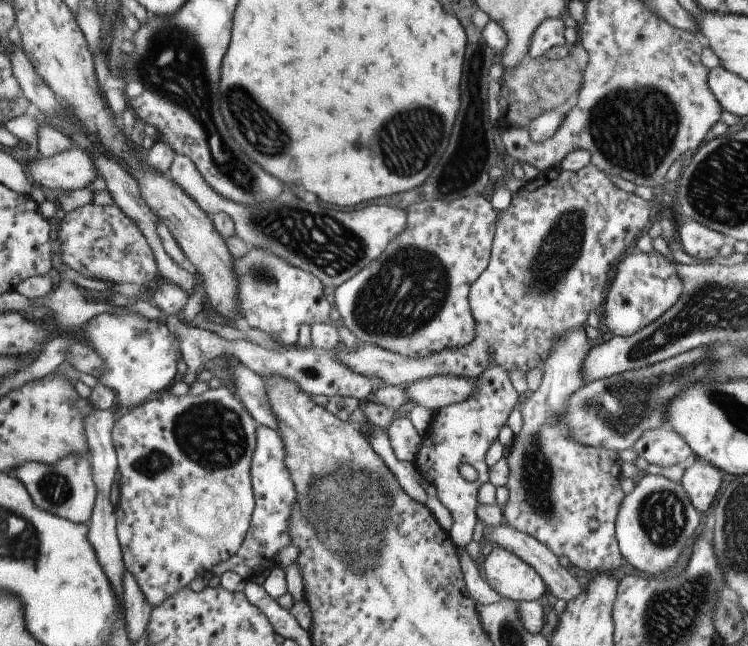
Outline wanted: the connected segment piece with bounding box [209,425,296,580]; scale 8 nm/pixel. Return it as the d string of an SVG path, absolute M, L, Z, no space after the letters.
M258 425L254 437L256 448L254 449L249 468L249 476L252 486L254 507L250 516L250 523L241 542L227 560L209 570L209 575L220 576L227 570L233 570L244 580L253 578L255 574L261 574L263 570L271 570L276 567L273 556L289 545L289 512L296 507L296 492L293 482L289 480L289 474L282 461L285 459L285 448L277 432Z

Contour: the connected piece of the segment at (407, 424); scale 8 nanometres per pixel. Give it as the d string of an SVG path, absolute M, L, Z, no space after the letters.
M405 412L396 415L385 430L395 458L413 464L419 451L420 437L407 417Z

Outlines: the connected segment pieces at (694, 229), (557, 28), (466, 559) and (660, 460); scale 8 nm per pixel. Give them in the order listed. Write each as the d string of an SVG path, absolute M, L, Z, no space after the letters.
M693 220L682 224L678 237L679 248L699 260L713 258L724 241L728 240L721 233Z
M552 17L544 19L530 37L526 54L531 59L535 59L555 46L565 45L564 29L561 19Z
M456 548L457 560L459 560L459 566L463 573L464 583L467 592L471 595L476 604L498 604L501 603L501 597L491 590L487 585L487 582L483 581L477 566L465 551L465 548Z
M661 424L657 428L645 430L635 442L632 450L639 458L657 466L686 466L693 459L691 448L685 440L669 426Z

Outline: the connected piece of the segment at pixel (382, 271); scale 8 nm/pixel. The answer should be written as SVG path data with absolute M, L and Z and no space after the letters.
M481 195L462 197L452 200L429 200L429 202L419 202L410 205L406 210L406 228L402 234L396 237L396 240L390 242L387 249L366 268L360 270L350 280L344 284L335 287L333 290L333 300L335 308L340 315L340 324L347 327L359 343L374 345L391 353L399 354L405 357L426 357L430 353L443 351L448 347L461 347L468 344L474 338L474 326L472 315L467 303L468 291L471 284L477 280L481 272L485 271L490 258L490 249L494 236L494 223L496 222L496 210L489 203L489 199L482 198Z

